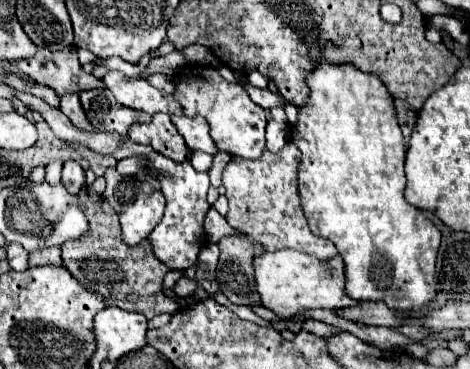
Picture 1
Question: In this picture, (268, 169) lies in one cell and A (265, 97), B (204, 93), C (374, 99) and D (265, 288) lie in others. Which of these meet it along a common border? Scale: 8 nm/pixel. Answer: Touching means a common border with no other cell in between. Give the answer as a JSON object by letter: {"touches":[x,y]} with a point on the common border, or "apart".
{"A":"apart","B":{"touches":[249,159]},"C":{"touches":[301,204]},"D":{"touches":[301,251]}}

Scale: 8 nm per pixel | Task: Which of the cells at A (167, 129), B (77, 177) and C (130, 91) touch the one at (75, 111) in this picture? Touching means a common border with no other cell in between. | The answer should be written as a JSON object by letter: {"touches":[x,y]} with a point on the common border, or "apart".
{"A":"apart","B":"apart","C":"apart"}

